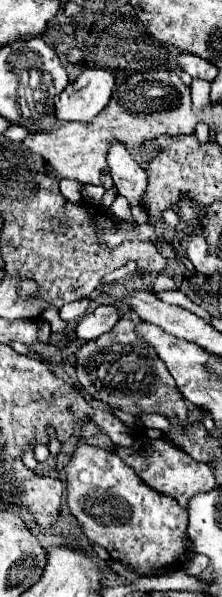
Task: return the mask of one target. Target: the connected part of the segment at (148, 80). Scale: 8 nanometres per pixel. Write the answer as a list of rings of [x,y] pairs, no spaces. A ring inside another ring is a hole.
[[[139,71],[117,87],[109,105],[91,123],[65,123],[57,131],[37,133],[25,137],[25,147],[45,161],[57,181],[73,179],[81,185],[101,185],[107,191],[113,187],[107,173],[107,149],[111,141],[127,143],[127,149],[139,151],[145,141],[157,135],[195,133],[199,117],[191,109],[187,85],[181,81],[179,71]]]

